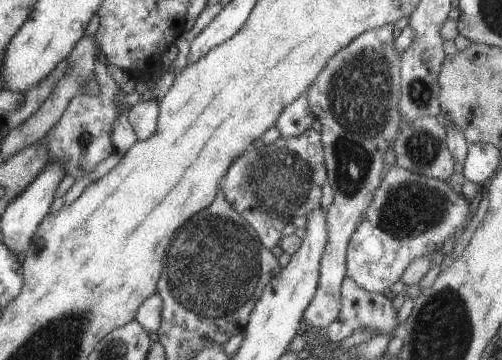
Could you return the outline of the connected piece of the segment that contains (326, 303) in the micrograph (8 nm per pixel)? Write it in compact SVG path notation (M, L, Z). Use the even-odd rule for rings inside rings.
M386 24L386 26L381 26L380 28L373 28L367 31L362 32L360 36L356 36L354 40L351 40L348 44L345 44L340 50L337 50L326 63L326 66L316 75L316 78L312 81L312 84L304 92L306 94L306 100L308 100L308 108L310 112L314 114L315 118L318 119L318 122L321 124L320 138L323 146L323 157L324 157L324 166L326 172L326 184L329 184L332 188L333 200L331 204L326 209L326 216L324 216L324 222L326 222L326 244L319 262L319 275L317 278L317 285L314 291L314 296L312 300L308 303L308 306L304 309L302 313L302 329L307 330L316 330L316 328L324 328L328 326L332 320L336 318L338 311L341 307L341 284L343 278L345 277L345 254L347 249L347 244L352 232L356 230L360 218L362 218L364 210L370 200L372 200L372 195L376 186L381 180L382 174L384 174L384 152L388 148L388 144L393 144L394 139L398 136L399 126L400 126L400 112L398 112L398 98L400 98L400 54L403 52L397 52L393 46L394 40L392 40L392 25Z

